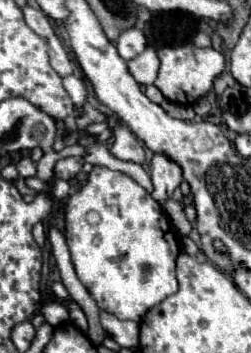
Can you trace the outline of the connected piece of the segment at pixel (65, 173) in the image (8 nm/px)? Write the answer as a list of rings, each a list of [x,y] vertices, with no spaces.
[[[67,157],[67,159],[59,159],[59,161],[55,163],[53,175],[55,175],[57,179],[69,181],[71,177],[75,177],[75,175],[81,171],[83,163],[85,163],[83,157]]]

